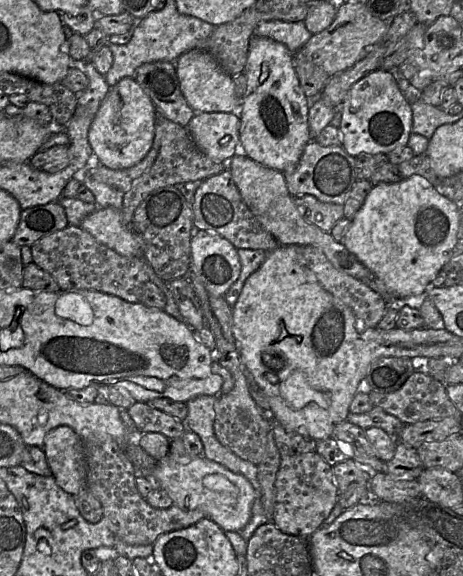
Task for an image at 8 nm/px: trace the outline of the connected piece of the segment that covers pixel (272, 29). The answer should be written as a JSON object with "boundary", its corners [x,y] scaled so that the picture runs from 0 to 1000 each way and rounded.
{"boundary":[[[585,35],[562,38],[551,49],[549,61],[611,75],[631,92],[637,92],[665,73],[674,57],[663,52],[657,36]]]}

